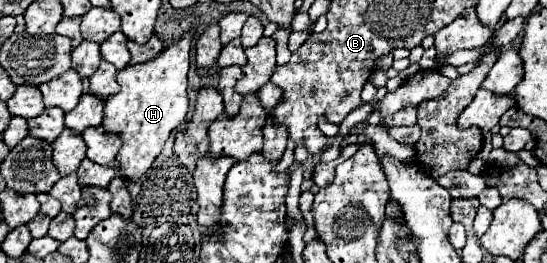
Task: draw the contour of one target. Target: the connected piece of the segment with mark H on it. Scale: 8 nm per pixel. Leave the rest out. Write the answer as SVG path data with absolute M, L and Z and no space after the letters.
M195 28L187 30L169 48L161 50L153 60L125 66L117 72L119 92L105 100L103 130L117 132L123 146L117 154L121 174L129 180L139 180L159 156L169 134L185 122L189 98L187 98L187 72L189 72L189 50Z

